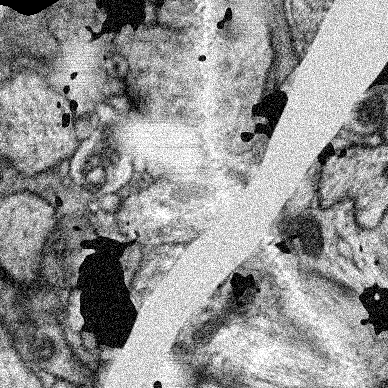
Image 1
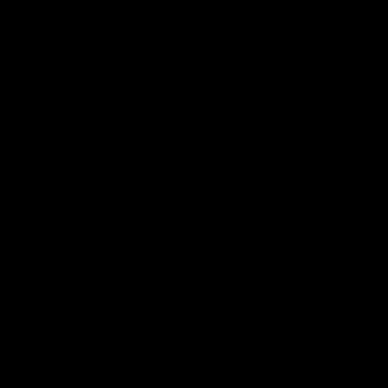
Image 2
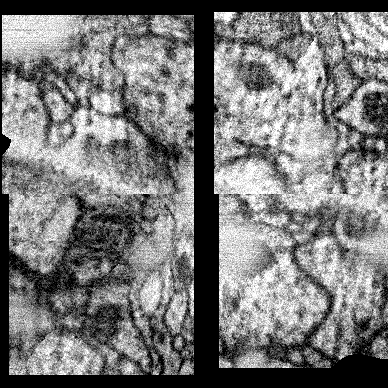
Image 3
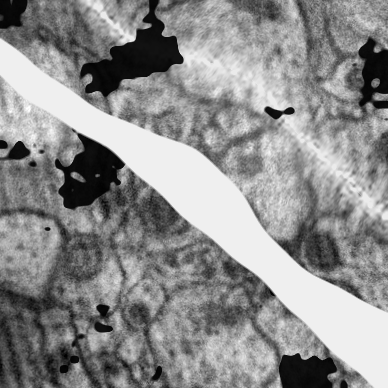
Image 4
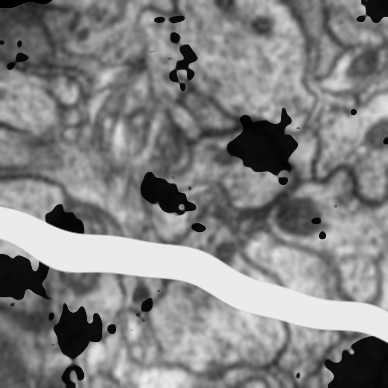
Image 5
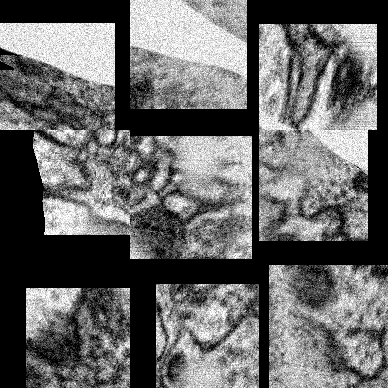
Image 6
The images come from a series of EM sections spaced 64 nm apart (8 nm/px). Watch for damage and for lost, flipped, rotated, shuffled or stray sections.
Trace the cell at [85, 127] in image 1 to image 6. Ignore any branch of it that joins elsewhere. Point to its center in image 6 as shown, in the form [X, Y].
[105, 133]

